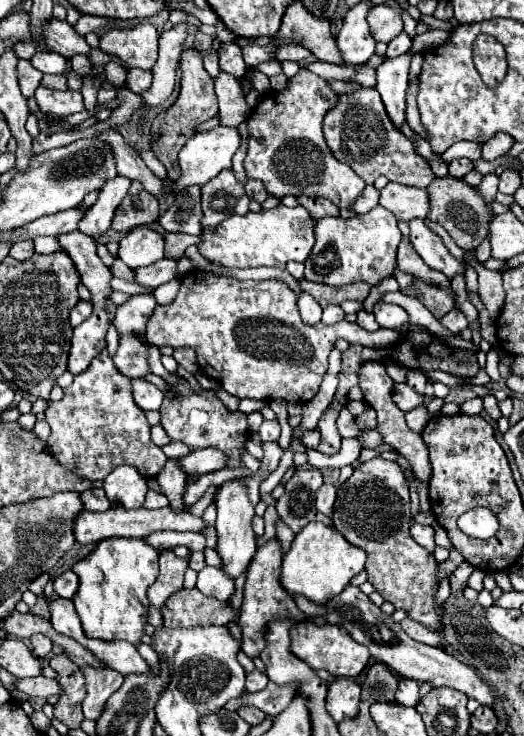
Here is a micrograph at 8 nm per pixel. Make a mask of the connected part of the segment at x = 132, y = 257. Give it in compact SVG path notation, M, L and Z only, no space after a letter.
M137 226L127 232L119 244L119 258L129 268L149 266L163 258L163 236L149 226Z

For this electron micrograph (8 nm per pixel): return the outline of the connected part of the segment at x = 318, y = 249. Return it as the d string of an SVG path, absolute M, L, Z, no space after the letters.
M375 206L371 212L351 220L327 216L315 226L315 246L305 260L305 280L329 286L347 286L355 282L375 286L393 274L399 242L401 232L397 220L383 206Z

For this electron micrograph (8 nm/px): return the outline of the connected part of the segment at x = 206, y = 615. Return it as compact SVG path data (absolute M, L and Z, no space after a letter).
M197 588L181 590L173 594L161 608L163 624L167 628L191 628L205 624L227 624L237 618L237 614L227 608L225 602L211 600L203 596Z

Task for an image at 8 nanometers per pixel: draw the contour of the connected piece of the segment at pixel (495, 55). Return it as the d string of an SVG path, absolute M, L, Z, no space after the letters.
M479 36L473 44L475 68L481 74L481 80L493 88L497 86L507 72L507 62L503 60L503 46L491 36Z

